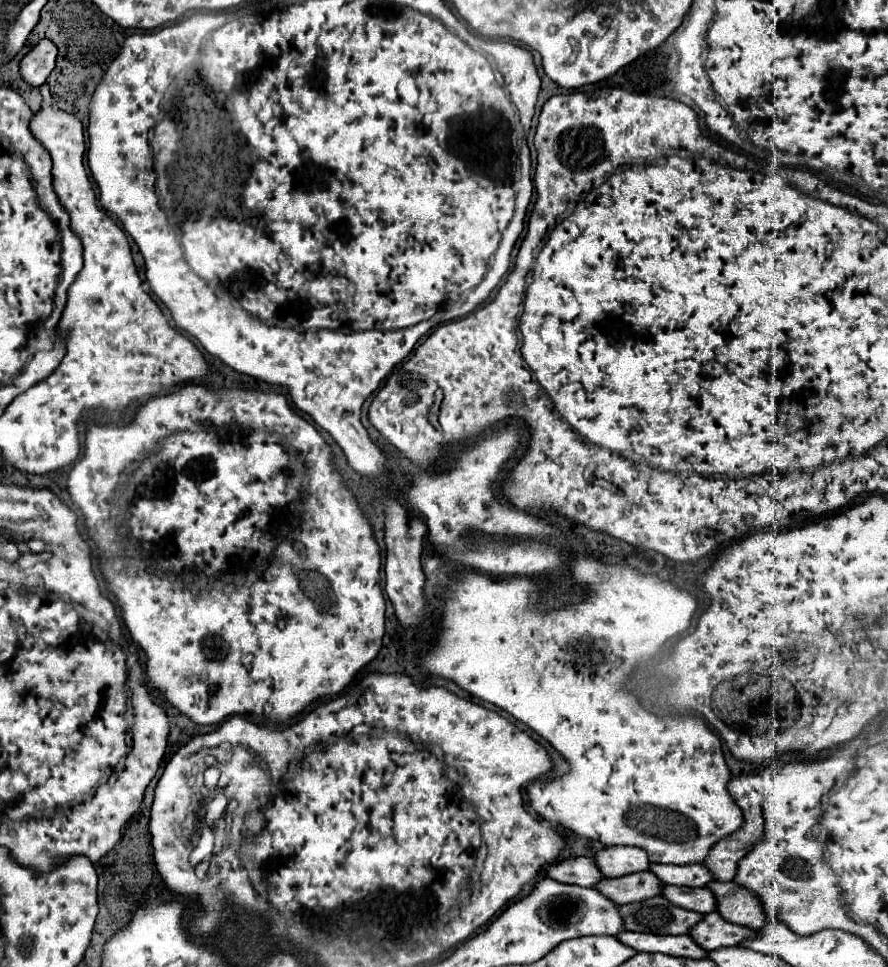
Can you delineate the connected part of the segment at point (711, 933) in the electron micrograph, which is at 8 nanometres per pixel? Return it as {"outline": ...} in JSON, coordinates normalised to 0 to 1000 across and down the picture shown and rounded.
{"outline":[[[807,943],[794,945],[792,951],[785,953],[785,958],[780,958],[780,962],[776,962],[776,968],[780,968],[783,974],[792,982],[807,982],[814,978],[832,978],[846,966],[848,966],[848,962],[816,953]]]}

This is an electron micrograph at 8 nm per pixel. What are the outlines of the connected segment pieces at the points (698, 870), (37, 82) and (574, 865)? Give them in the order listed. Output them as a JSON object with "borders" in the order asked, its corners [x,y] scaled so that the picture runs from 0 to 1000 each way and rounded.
{"borders":[[[[731,893],[731,902],[735,902],[740,908],[744,908],[747,914],[758,914],[758,916],[792,918],[792,916],[796,916],[796,912],[803,910],[801,902],[792,893],[771,893],[771,896]]],[[[46,41],[24,60],[21,66],[24,81],[35,89],[48,89],[55,74],[62,70],[62,60],[64,60],[64,48],[55,41]]],[[[659,885],[620,893],[616,898],[616,906],[634,914],[650,914],[661,918],[668,918],[675,910],[679,910],[679,904],[670,896],[668,887],[659,887]]]]}

